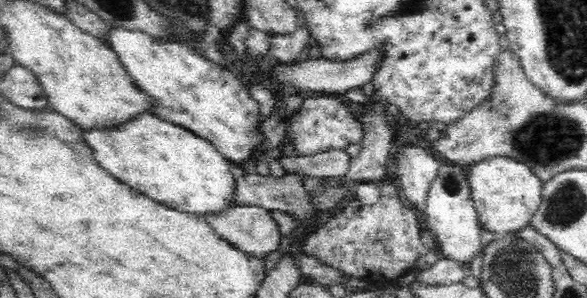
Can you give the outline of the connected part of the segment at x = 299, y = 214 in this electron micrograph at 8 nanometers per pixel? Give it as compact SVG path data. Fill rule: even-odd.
M267 172L264 175L245 174L234 181L234 194L237 205L257 206L267 211L281 210L295 219L299 219L300 225L305 225L307 219L313 217L313 204L311 204L311 194L307 192L302 181L301 173L288 173L276 178Z

